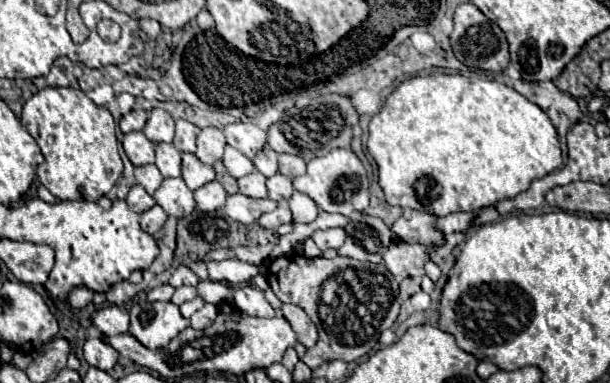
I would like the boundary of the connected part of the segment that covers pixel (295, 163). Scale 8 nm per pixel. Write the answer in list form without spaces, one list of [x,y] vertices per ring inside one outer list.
[[[279,155],[279,173],[285,177],[297,177],[303,175],[307,169],[307,163],[297,155]]]

